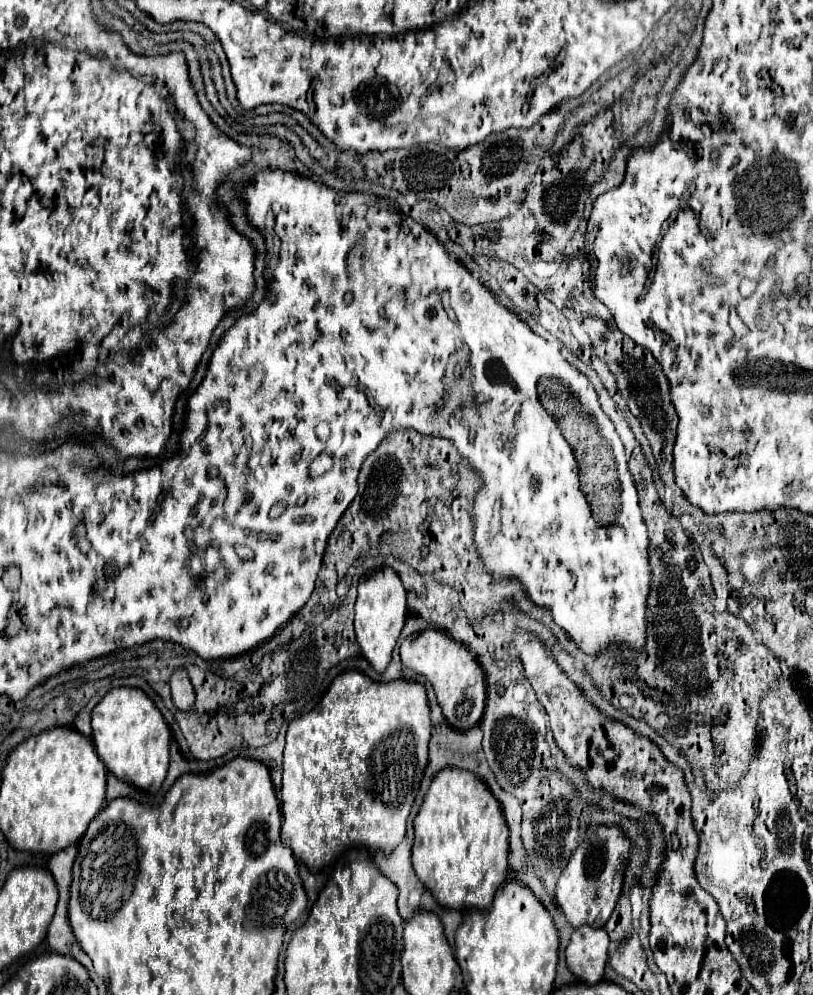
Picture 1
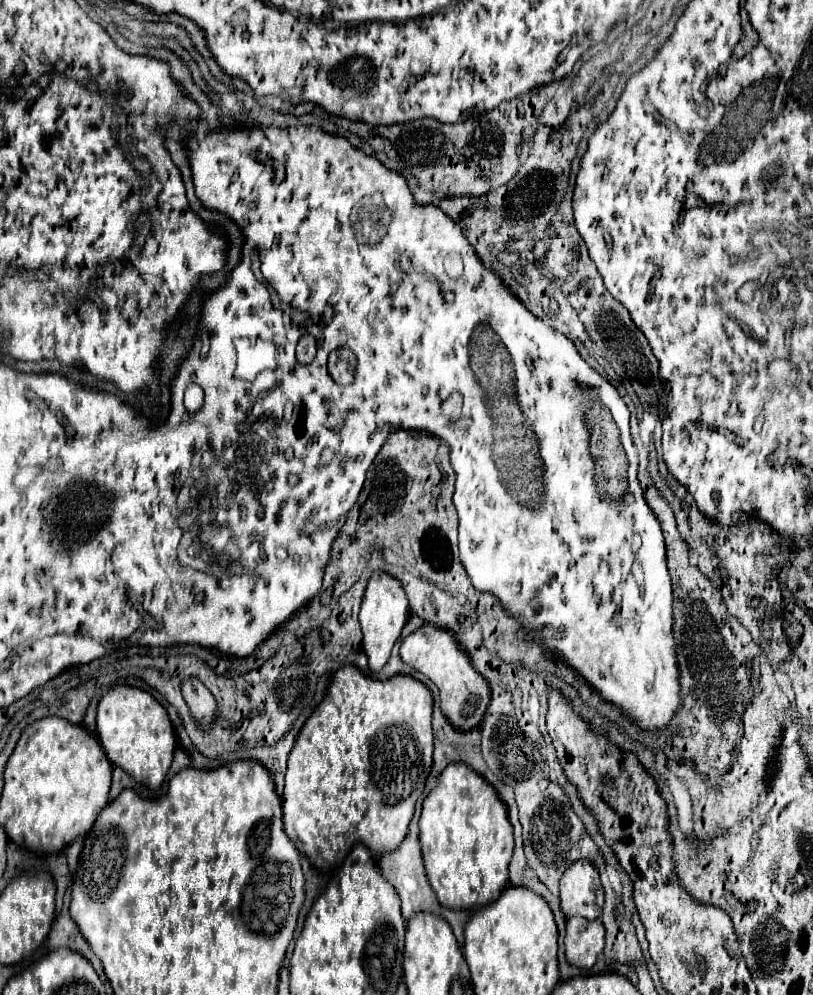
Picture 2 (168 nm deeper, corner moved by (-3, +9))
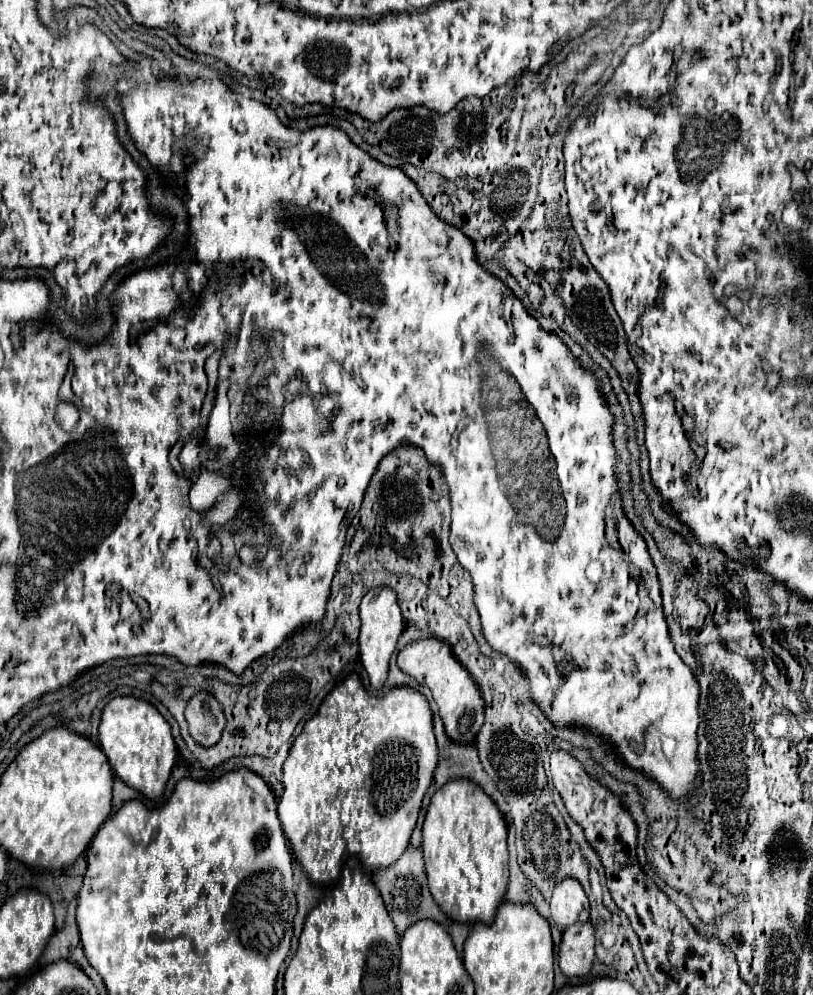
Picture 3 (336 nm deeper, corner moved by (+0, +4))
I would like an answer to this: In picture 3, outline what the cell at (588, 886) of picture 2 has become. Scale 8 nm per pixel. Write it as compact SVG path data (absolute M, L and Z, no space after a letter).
M563 879L555 885L553 897L549 901L551 917L559 931L567 929L569 925L581 921L589 921L589 899L583 891L583 885L577 879Z

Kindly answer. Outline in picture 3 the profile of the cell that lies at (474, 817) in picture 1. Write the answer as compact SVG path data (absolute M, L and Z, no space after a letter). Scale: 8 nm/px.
M467 779L447 781L427 807L423 859L435 903L453 921L489 923L507 889L507 823L495 801Z

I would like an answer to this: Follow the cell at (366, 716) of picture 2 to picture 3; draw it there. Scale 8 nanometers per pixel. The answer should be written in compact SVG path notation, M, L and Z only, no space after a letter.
M351 673L343 682L337 685L321 703L317 715L311 721L305 723L303 733L293 741L289 757L285 759L285 773L283 773L285 791L283 791L281 799L279 799L279 809L277 809L281 825L283 825L283 833L285 833L287 841L289 841L295 857L299 859L305 873L309 875L309 879L313 883L335 881L339 877L339 873L341 873L341 859L343 859L345 853L357 855L367 871L393 865L393 861L397 861L397 857L401 857L401 853L409 845L409 837L411 837L411 831L413 831L413 827L417 823L417 815L421 811L423 795L425 795L427 787L433 781L435 767L437 767L437 745L435 745L435 735L433 735L433 715L431 715L427 699L419 691L415 691L411 687L393 687L383 697L373 697L373 695L369 695L365 691L365 687L361 685L361 681L359 681L359 677L355 673Z

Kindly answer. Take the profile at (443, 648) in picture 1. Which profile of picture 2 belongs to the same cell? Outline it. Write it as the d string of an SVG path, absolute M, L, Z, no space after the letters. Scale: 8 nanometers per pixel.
M424 624L402 640L400 658L402 662L408 662L414 670L422 672L426 678L430 678L438 686L440 700L442 700L440 704L442 714L450 720L450 724L456 730L468 732L480 726L490 702L490 688L488 688L488 682L472 668L468 654L460 648L460 644L454 640L452 634L448 634L446 630L434 628L430 624Z

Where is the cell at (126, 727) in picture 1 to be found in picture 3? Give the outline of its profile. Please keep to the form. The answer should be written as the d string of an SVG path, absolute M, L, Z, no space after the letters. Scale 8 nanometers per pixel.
M131 695L109 701L101 715L99 745L107 755L115 775L129 787L137 789L149 799L155 799L163 793L177 759L177 747L171 737L169 723L151 703Z

